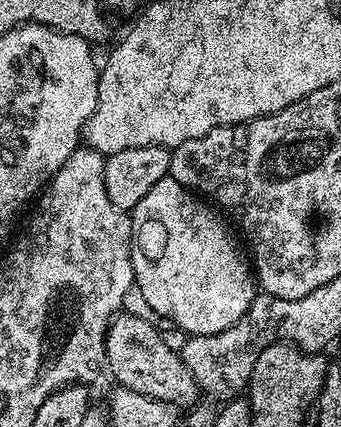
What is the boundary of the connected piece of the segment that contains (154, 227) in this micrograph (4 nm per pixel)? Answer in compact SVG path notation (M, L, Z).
M160 180L156 181L156 185L152 185L152 189L148 189L148 194L134 206L132 212L132 258L134 260L134 286L140 289L145 300L149 301L152 308L158 312L159 320L171 319L178 327L186 330L187 336L191 335L211 335L212 333L220 333L224 329L228 329L240 321L240 317L244 317L244 313L248 313L248 309L252 305L256 294L256 275L248 262L247 256L238 252L238 243L234 239L230 239L230 231L222 224L223 216L221 214L214 215L215 208L207 205L201 198L190 199L191 188L185 187L173 181Z

